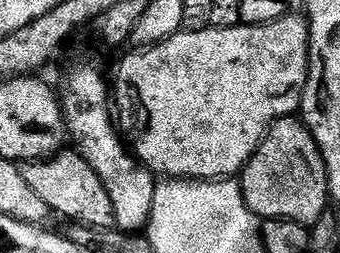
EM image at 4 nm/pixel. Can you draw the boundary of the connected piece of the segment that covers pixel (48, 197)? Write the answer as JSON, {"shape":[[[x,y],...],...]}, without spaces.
{"shape":[[[63,149],[51,158],[42,161],[22,162],[19,165],[21,177],[27,186],[32,187],[47,207],[63,215],[62,218],[87,227],[106,230],[113,225],[111,201],[97,173],[75,149]]]}

